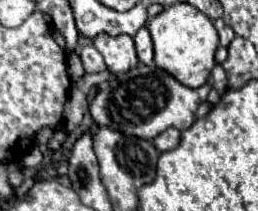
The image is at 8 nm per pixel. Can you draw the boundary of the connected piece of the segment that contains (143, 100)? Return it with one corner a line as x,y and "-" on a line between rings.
140,63
136,69
114,75
112,81
100,85
96,97
90,103
92,121
98,127
108,127
124,135
134,135
140,139
152,141
168,127
188,129
196,119
196,109
206,101
210,85
190,89
180,85
172,75
158,69
156,65

